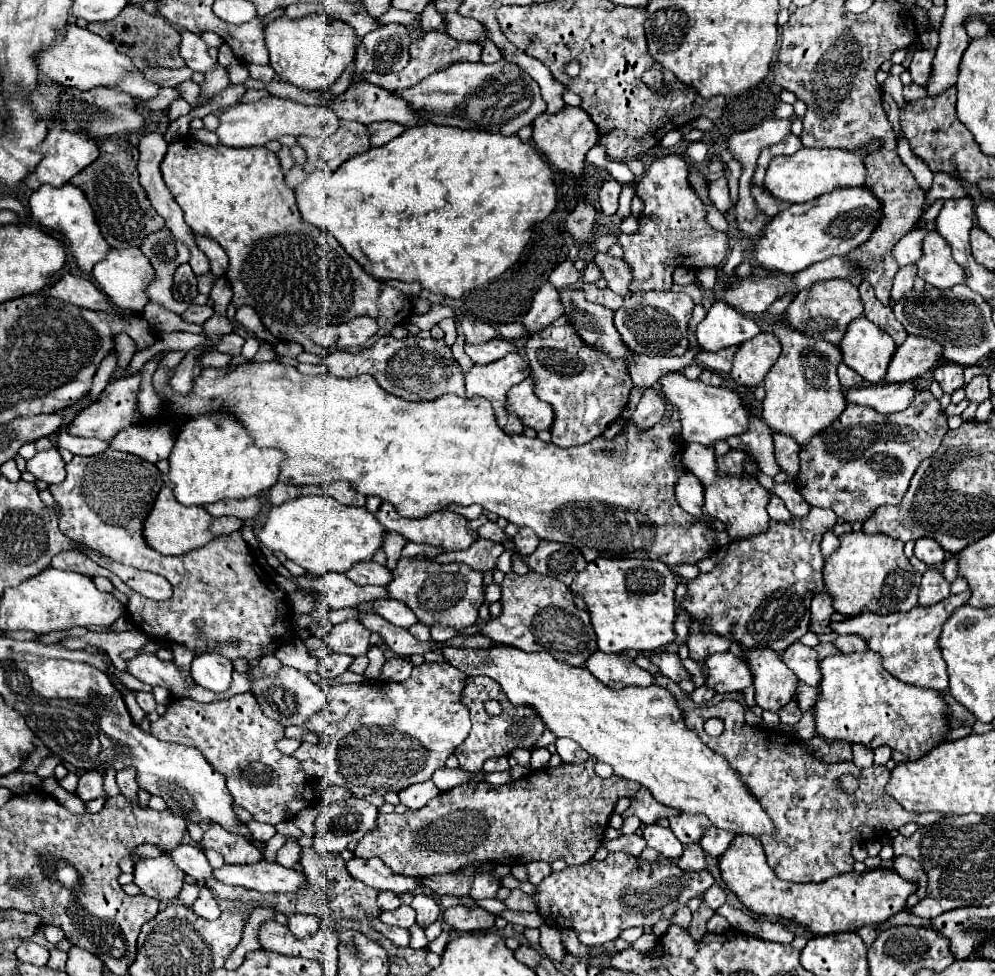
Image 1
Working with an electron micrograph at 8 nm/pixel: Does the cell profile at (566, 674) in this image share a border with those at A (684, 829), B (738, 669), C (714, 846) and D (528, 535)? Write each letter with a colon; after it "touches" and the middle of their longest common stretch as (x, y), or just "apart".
A: touches (697, 812)
B: apart
C: touches (723, 829)
D: apart

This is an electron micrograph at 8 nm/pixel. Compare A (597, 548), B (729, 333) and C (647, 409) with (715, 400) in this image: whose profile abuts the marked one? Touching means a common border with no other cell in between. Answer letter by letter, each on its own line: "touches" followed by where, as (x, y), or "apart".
A: touches (680, 427)
B: apart
C: touches (662, 395)

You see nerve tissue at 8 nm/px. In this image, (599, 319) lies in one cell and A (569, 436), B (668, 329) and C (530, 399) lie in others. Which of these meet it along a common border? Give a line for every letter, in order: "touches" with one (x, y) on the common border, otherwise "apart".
A: touches (588, 342)
B: touches (618, 332)
C: apart

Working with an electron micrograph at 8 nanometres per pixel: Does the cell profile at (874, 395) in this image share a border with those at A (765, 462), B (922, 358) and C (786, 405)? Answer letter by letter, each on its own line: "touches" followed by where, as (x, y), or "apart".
A: apart
B: touches (900, 382)
C: touches (845, 397)

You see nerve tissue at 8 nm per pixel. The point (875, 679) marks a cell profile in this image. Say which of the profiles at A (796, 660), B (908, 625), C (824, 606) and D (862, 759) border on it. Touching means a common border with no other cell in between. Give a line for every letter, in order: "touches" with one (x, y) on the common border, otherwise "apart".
A: touches (821, 673)
B: touches (897, 677)
C: apart
D: touches (864, 744)

